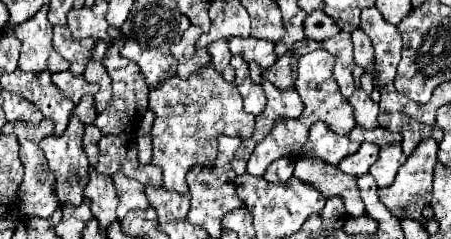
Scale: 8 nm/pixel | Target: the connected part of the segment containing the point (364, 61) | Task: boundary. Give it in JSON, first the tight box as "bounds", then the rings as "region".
{"bounds":[351,28,373,72],"region":[[[359,28],[351,34],[353,40],[353,48],[355,48],[355,64],[373,72],[371,64],[373,64],[373,44],[369,40],[367,34],[363,34]]]}

